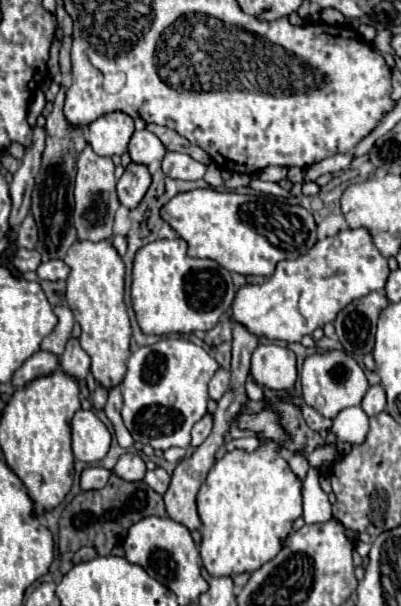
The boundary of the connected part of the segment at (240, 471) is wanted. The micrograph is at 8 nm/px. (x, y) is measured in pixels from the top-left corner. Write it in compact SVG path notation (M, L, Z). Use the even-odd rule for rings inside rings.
M268 403L260 413L238 413L234 417L234 423L238 425L238 429L256 433L260 439L260 447L254 453L248 453L244 449L228 451L220 461L214 463L204 485L198 491L198 515L202 521L200 555L206 571L212 577L236 575L244 571L252 573L260 569L260 565L280 553L284 537L292 533L292 523L302 517L302 479L290 469L288 461L280 457L280 449L290 439L280 423L280 413L274 411L272 403Z

